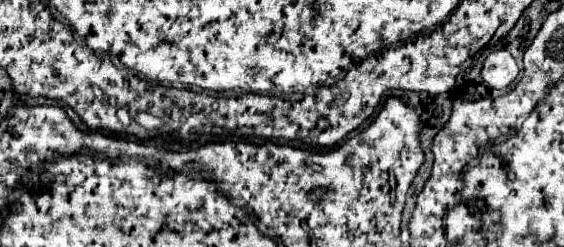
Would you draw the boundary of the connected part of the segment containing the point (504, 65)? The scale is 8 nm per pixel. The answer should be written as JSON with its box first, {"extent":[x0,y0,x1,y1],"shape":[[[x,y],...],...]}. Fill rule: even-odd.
{"extent":[481,51,519,89],"shape":[[[509,51],[491,53],[481,69],[481,77],[490,89],[507,89],[519,75],[519,67]]]}

